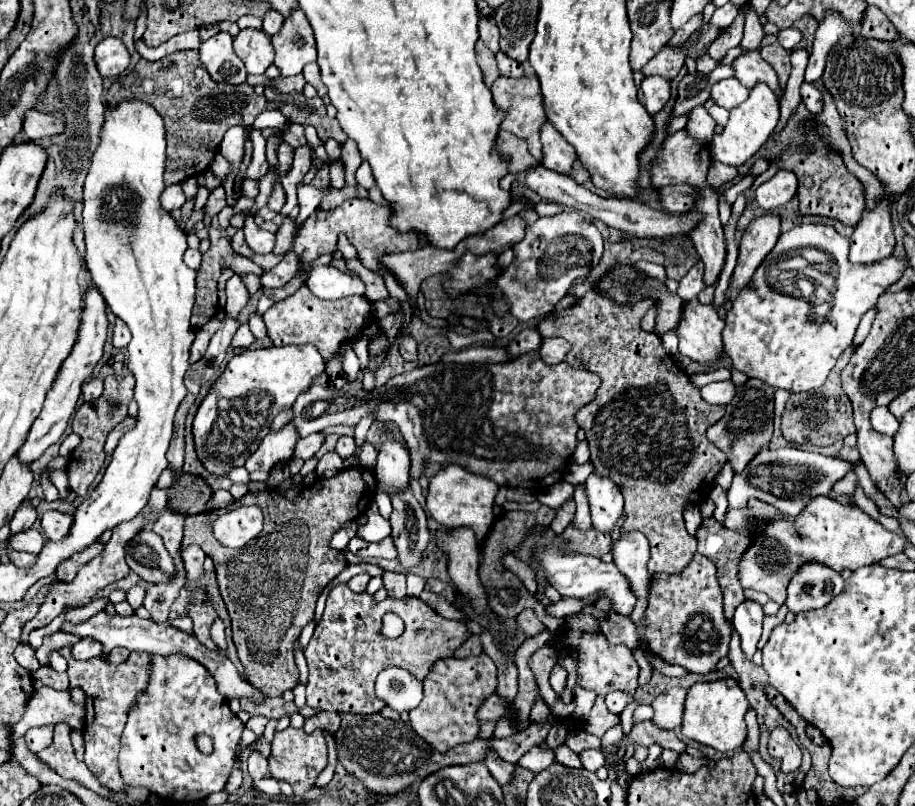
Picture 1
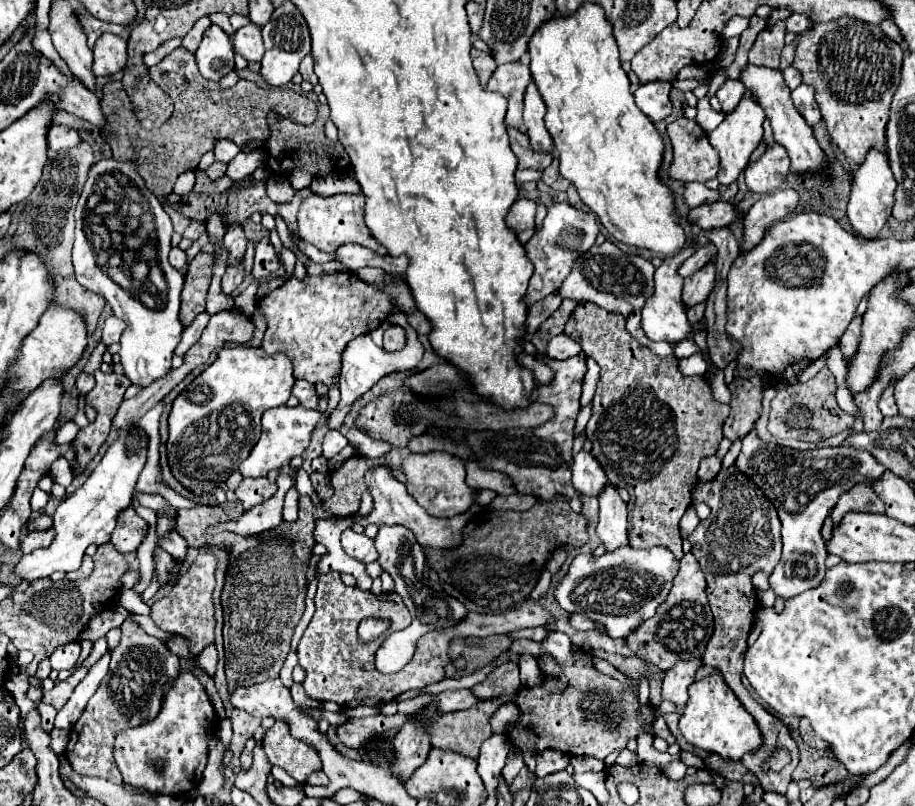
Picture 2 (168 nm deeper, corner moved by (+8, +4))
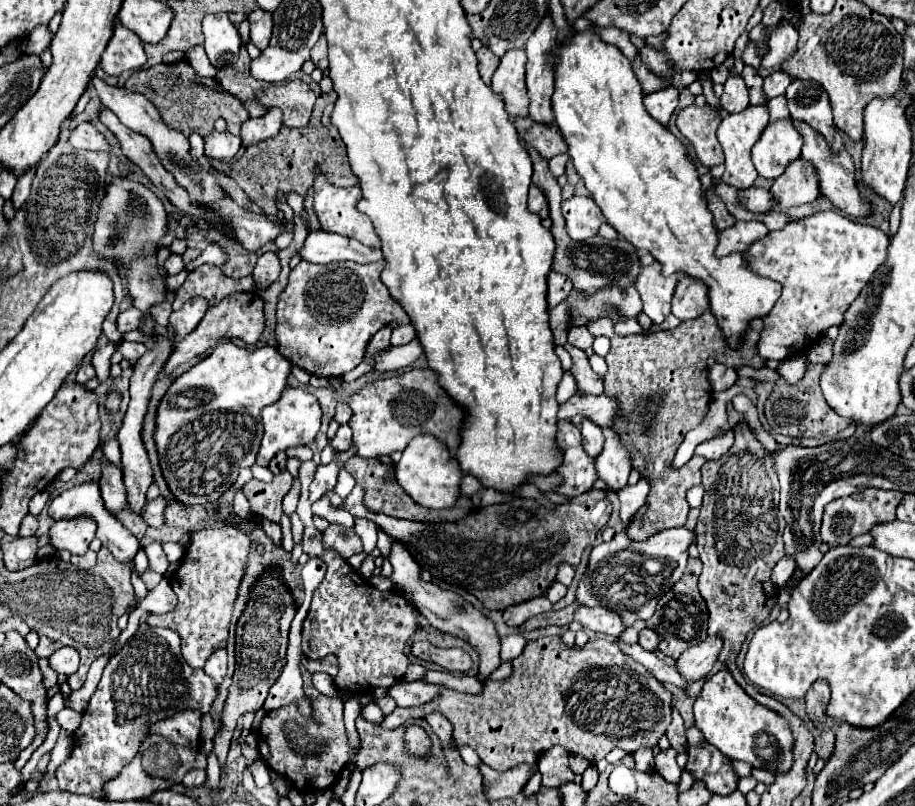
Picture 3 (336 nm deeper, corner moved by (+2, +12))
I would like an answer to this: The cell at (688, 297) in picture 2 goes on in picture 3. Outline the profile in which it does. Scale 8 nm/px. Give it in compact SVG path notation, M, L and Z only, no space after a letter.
M682 275L674 291L672 315L676 315L680 321L688 321L702 315L708 307L710 307L708 285L702 283L700 279Z

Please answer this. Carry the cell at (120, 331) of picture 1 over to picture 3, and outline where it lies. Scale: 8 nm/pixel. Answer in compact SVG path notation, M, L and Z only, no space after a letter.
M126 309L118 315L118 321L116 321L116 327L120 333L126 333L126 331L132 331L132 329L138 329L140 327L140 311L138 309Z

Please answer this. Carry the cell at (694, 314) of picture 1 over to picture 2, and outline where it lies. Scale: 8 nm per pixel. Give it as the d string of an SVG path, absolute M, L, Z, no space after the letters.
M692 225L690 229L690 247L686 247L684 251L676 253L674 257L666 257L662 261L662 265L656 269L656 275L654 275L654 293L652 293L652 299L648 299L648 303L644 303L644 309L642 309L642 327L644 327L644 333L648 339L652 341L668 341L668 343L678 343L686 337L690 337L690 331L692 331L692 325L688 323L688 317L686 317L686 309L682 307L682 277L678 275L678 269L680 265L696 251L696 243L698 243L698 237L700 237L700 227Z

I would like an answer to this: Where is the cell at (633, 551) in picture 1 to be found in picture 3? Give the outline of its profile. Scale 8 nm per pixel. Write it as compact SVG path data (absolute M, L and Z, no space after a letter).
M602 428L604 431L604 449L602 455L596 459L596 471L598 477L606 483L608 489L618 491L628 485L628 475L630 475L630 455L622 451L622 445L618 443L618 437L614 435L612 429Z

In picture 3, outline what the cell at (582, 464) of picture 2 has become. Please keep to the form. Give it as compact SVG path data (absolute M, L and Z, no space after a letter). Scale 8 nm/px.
M582 421L580 425L580 431L582 431L582 445L584 445L584 451L588 453L588 457L596 459L600 453L602 453L602 447L604 447L604 435L602 435L602 429L592 423L592 421Z

